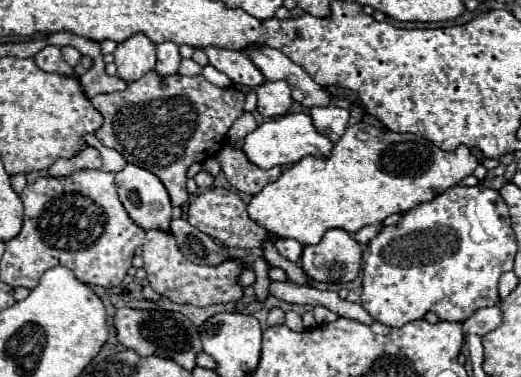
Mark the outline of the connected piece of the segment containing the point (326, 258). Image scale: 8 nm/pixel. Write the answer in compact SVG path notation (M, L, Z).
M327 230L319 244L305 246L301 268L315 282L347 284L361 268L361 246L345 230Z

